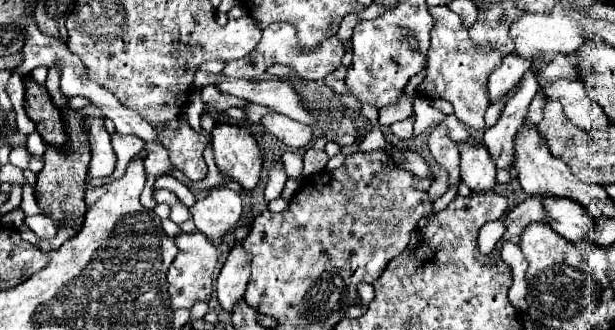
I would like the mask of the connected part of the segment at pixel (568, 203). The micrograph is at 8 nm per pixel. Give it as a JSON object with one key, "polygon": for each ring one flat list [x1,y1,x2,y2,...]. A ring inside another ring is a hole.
{"polygon":[[545,197,543,207,547,209,549,215,549,225,567,241,571,243,581,243,589,239,591,233,591,219,579,207,579,203,571,199,555,199,555,197]]}

